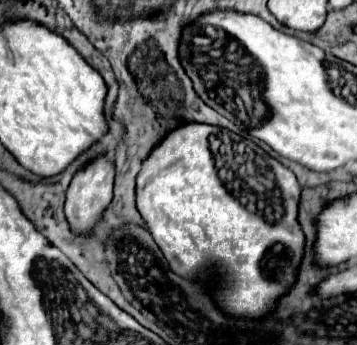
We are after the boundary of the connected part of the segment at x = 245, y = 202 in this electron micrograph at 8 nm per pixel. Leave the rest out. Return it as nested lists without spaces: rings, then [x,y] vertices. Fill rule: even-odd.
[[[186,124],[186,126],[180,126],[176,132],[170,132],[162,140],[162,144],[158,144],[154,148],[154,154],[150,154],[150,158],[146,158],[146,162],[142,164],[142,170],[136,178],[138,210],[140,210],[140,214],[146,222],[146,228],[150,230],[154,242],[160,246],[164,258],[168,260],[172,272],[178,274],[180,278],[192,282],[192,284],[202,284],[206,288],[212,304],[222,312],[222,316],[238,318],[238,320],[254,320],[254,322],[260,322],[260,320],[272,316],[278,308],[278,302],[284,298],[284,294],[290,290],[290,286],[296,284],[298,268],[304,260],[304,244],[306,244],[306,236],[304,236],[302,226],[298,222],[300,192],[302,192],[302,188],[300,188],[296,176],[290,170],[286,170],[278,160],[272,160],[250,138],[242,138],[242,136],[238,136],[238,134],[234,134],[226,128],[206,126],[206,124]]]

